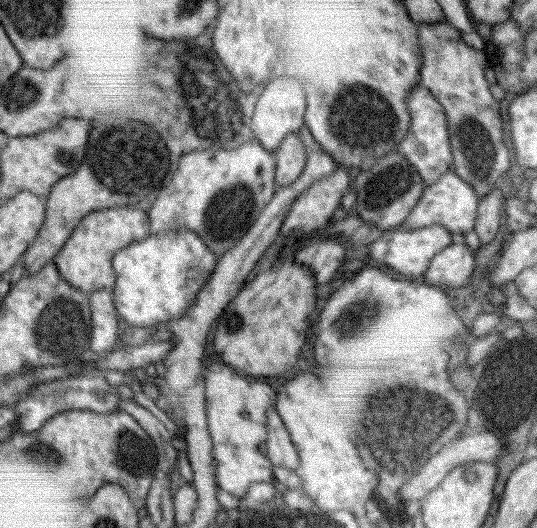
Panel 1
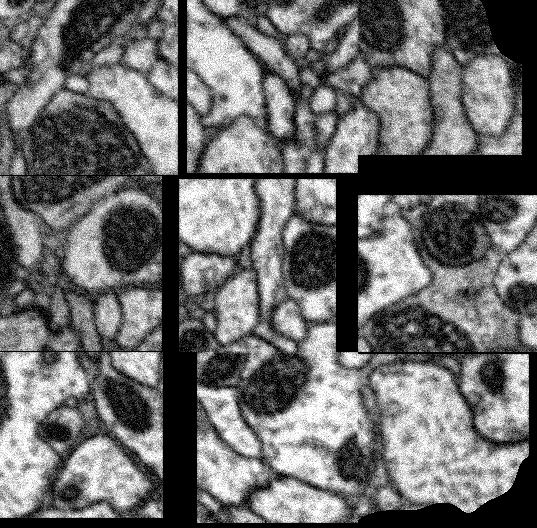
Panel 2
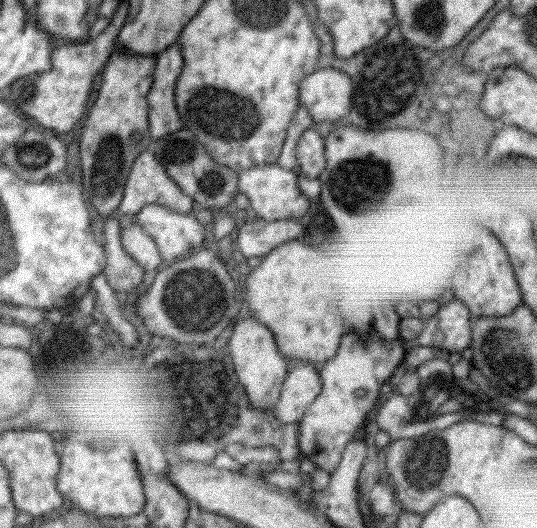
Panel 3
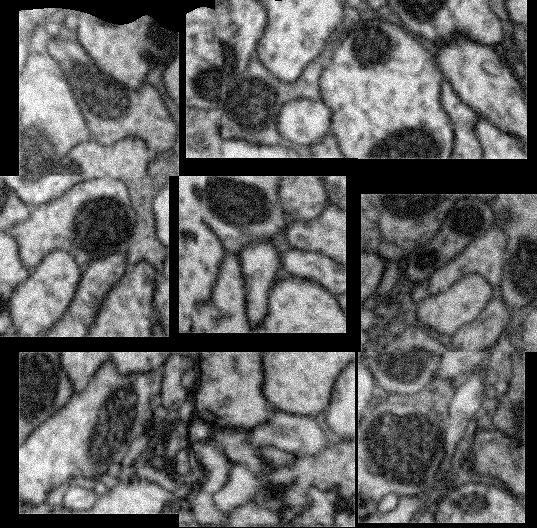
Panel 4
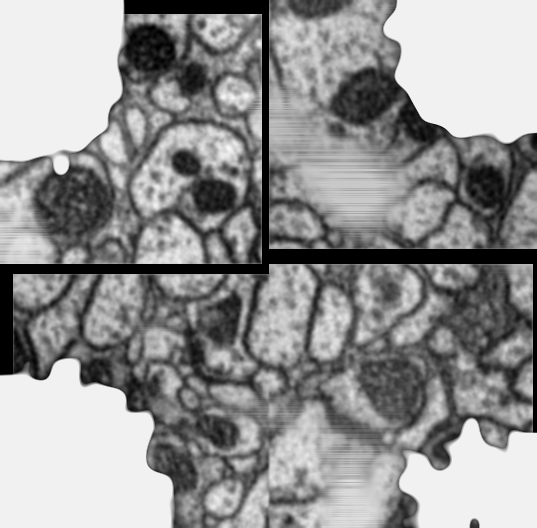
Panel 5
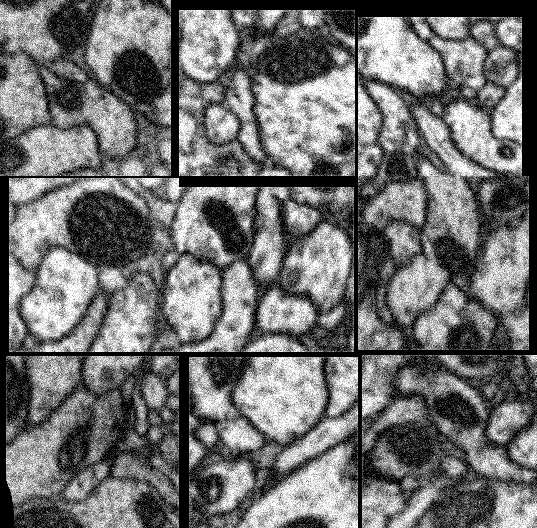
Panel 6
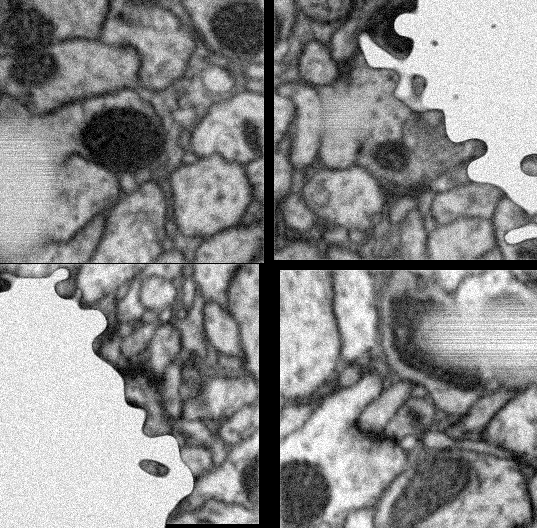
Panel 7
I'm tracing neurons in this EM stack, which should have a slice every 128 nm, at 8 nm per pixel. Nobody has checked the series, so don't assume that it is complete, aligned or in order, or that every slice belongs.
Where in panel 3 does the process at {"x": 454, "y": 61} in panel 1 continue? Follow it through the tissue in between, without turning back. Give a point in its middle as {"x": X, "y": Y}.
{"x": 116, "y": 132}

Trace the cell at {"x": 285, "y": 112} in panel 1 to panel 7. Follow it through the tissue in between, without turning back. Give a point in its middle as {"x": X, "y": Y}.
{"x": 317, "y": 69}

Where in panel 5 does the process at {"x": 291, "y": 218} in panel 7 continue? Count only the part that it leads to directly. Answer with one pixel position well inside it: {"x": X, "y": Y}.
{"x": 283, "y": 220}

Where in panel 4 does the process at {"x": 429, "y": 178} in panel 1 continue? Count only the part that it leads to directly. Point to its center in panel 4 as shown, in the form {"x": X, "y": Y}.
{"x": 467, "y": 152}

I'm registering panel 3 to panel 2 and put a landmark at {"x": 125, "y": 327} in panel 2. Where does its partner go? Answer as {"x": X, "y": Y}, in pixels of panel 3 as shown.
{"x": 150, "y": 227}

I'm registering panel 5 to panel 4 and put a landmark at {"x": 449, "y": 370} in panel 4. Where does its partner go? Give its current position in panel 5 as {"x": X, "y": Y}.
{"x": 437, "y": 311}

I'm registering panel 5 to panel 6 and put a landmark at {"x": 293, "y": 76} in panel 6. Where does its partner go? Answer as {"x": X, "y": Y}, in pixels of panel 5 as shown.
{"x": 312, "y": 11}

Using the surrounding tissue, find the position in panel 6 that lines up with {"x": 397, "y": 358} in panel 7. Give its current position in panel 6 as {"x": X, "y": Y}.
{"x": 380, "y": 399}

